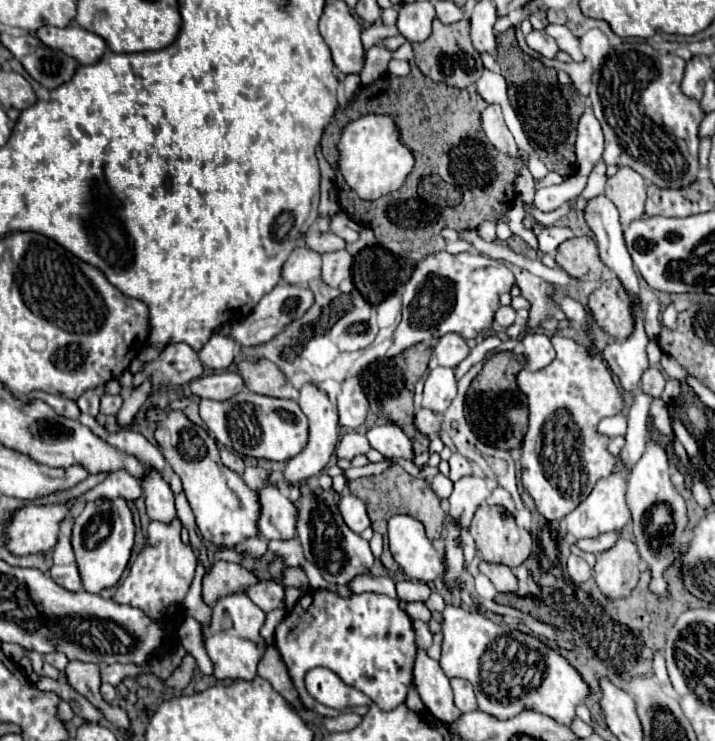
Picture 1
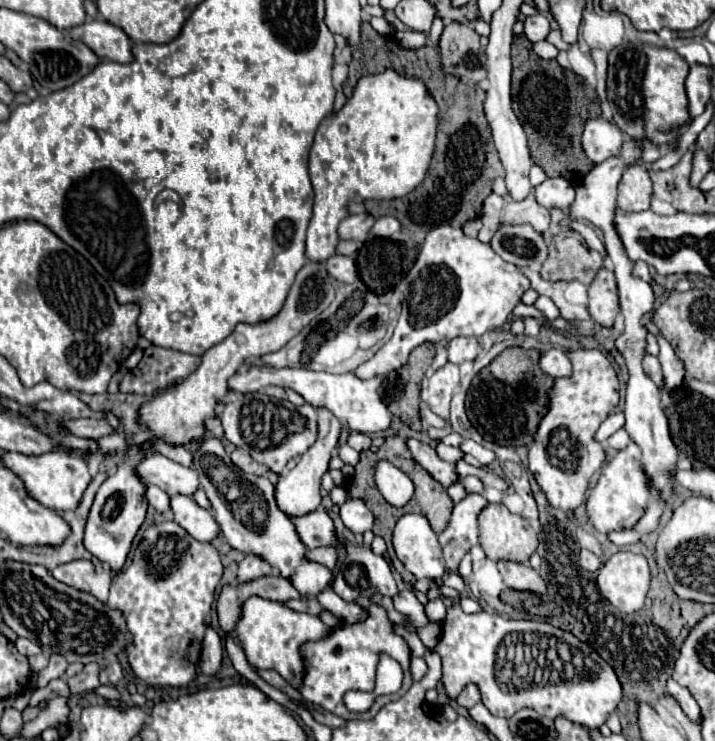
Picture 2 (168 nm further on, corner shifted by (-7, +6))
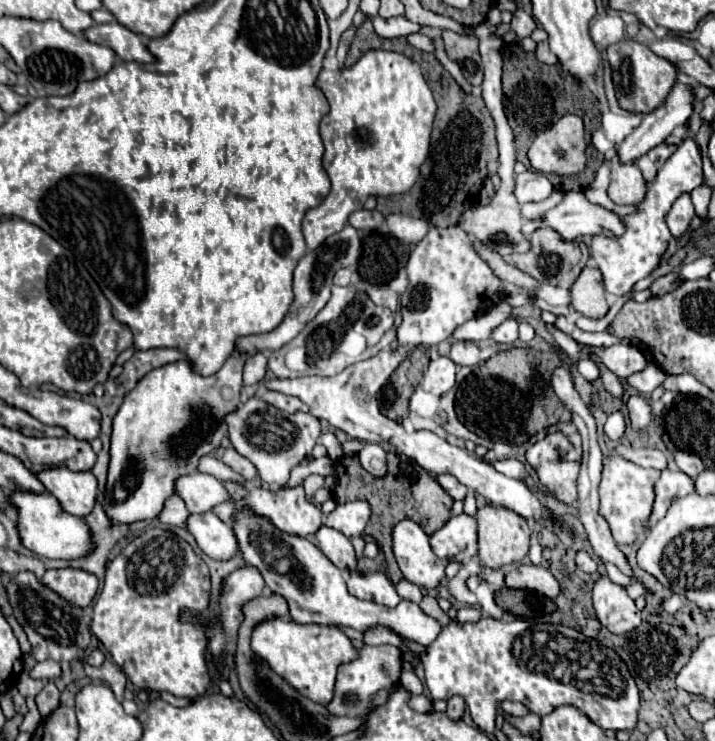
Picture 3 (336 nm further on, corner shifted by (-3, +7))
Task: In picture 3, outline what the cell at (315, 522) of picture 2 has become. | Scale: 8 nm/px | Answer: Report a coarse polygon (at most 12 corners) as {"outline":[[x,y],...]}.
{"outline":[[321,526],[315,534],[321,552],[349,572],[359,570],[351,542]]}

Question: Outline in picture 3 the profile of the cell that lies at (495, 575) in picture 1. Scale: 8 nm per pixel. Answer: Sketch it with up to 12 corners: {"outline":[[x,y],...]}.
{"outline":[[521,564],[505,578],[509,588],[557,598],[559,582],[543,566]]}

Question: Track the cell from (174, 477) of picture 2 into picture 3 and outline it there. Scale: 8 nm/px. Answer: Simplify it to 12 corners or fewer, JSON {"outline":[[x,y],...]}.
{"outline":[[211,474],[177,480],[191,514],[211,512],[231,494]]}

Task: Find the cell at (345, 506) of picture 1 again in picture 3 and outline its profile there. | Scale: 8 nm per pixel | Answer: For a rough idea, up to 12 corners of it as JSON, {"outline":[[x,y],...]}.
{"outline":[[369,502],[339,504],[325,526],[347,538],[361,536],[369,522]]}

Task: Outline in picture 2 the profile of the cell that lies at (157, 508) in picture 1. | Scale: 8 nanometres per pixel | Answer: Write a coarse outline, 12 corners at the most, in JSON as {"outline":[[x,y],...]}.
{"outline":[[189,495],[169,497],[173,521],[197,541],[219,527]]}

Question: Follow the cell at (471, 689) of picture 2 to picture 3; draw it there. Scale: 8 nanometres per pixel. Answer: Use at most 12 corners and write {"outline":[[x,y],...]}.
{"outline":[[461,696],[447,700],[447,716],[461,720],[465,712],[465,700]]}

